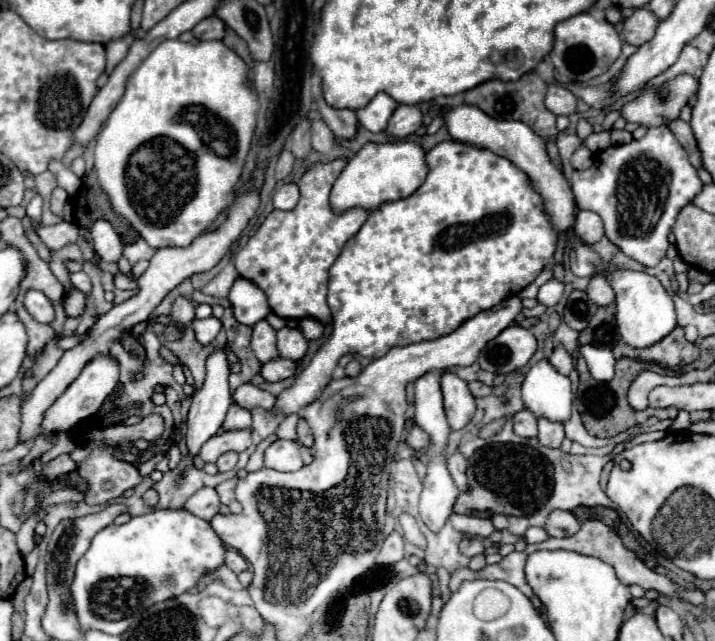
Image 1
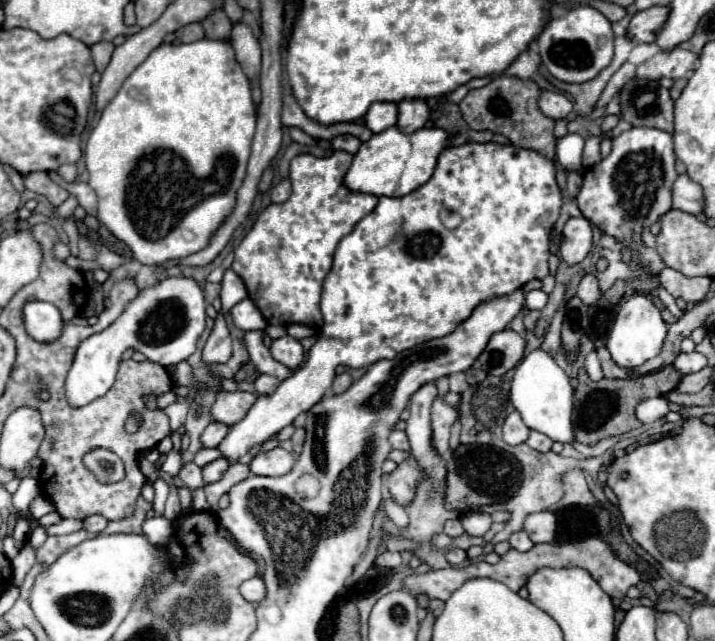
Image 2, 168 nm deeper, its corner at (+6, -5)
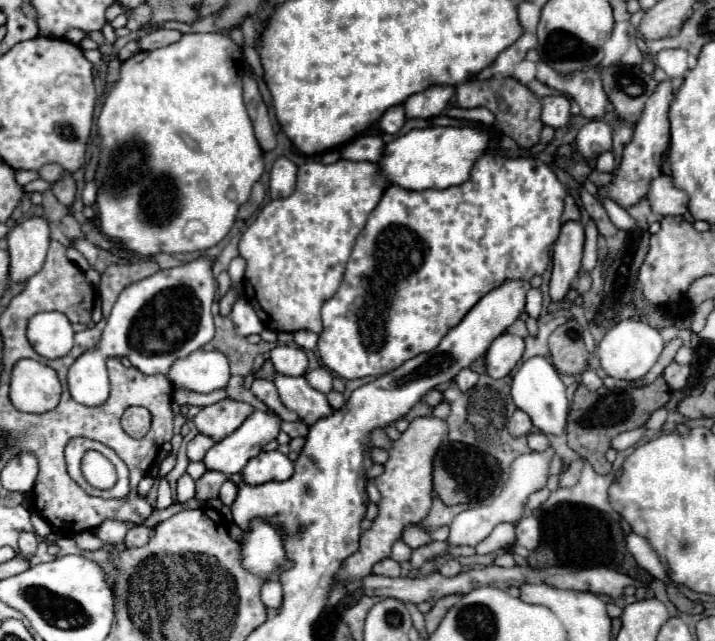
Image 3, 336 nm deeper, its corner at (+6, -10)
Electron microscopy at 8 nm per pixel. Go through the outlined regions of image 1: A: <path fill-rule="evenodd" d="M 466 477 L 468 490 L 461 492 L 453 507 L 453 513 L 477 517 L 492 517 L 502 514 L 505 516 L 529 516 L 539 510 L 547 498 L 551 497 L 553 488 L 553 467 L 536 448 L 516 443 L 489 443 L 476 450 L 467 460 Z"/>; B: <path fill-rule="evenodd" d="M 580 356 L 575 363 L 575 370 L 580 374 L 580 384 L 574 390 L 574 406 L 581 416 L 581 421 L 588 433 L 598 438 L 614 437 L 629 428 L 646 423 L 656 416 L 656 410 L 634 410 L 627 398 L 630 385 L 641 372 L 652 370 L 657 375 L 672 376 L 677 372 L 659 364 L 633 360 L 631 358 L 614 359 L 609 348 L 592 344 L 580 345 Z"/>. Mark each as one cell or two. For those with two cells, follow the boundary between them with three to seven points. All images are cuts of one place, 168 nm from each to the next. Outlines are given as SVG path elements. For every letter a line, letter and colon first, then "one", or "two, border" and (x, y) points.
A: one
B: two, border (581, 354), (586, 362), (588, 371), (600, 381), (607, 381), (613, 376), (617, 359)

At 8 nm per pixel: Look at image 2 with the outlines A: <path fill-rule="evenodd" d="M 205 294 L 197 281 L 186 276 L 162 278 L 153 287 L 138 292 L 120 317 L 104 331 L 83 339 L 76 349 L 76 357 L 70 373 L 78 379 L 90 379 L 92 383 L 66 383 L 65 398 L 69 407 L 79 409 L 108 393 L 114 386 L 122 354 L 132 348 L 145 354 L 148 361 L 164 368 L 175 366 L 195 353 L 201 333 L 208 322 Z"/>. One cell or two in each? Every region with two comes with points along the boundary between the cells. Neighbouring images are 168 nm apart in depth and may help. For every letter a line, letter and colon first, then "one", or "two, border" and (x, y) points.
A: one

